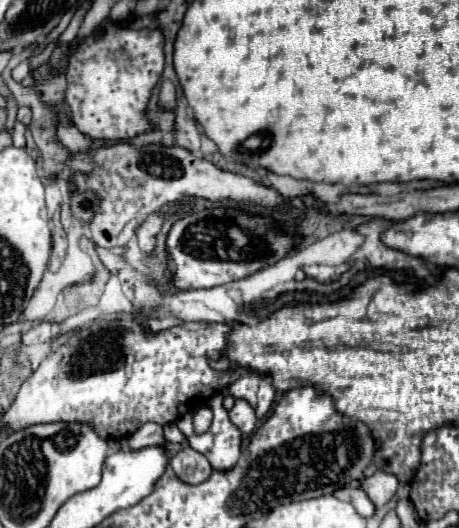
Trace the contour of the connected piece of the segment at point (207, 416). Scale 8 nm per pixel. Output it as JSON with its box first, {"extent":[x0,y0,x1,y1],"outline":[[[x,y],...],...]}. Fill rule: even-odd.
{"extent":[193,408,213,434],"outline":[[[199,408],[195,414],[193,414],[193,430],[195,434],[205,434],[211,426],[211,420],[213,420],[213,412],[209,412],[209,408]]]}

